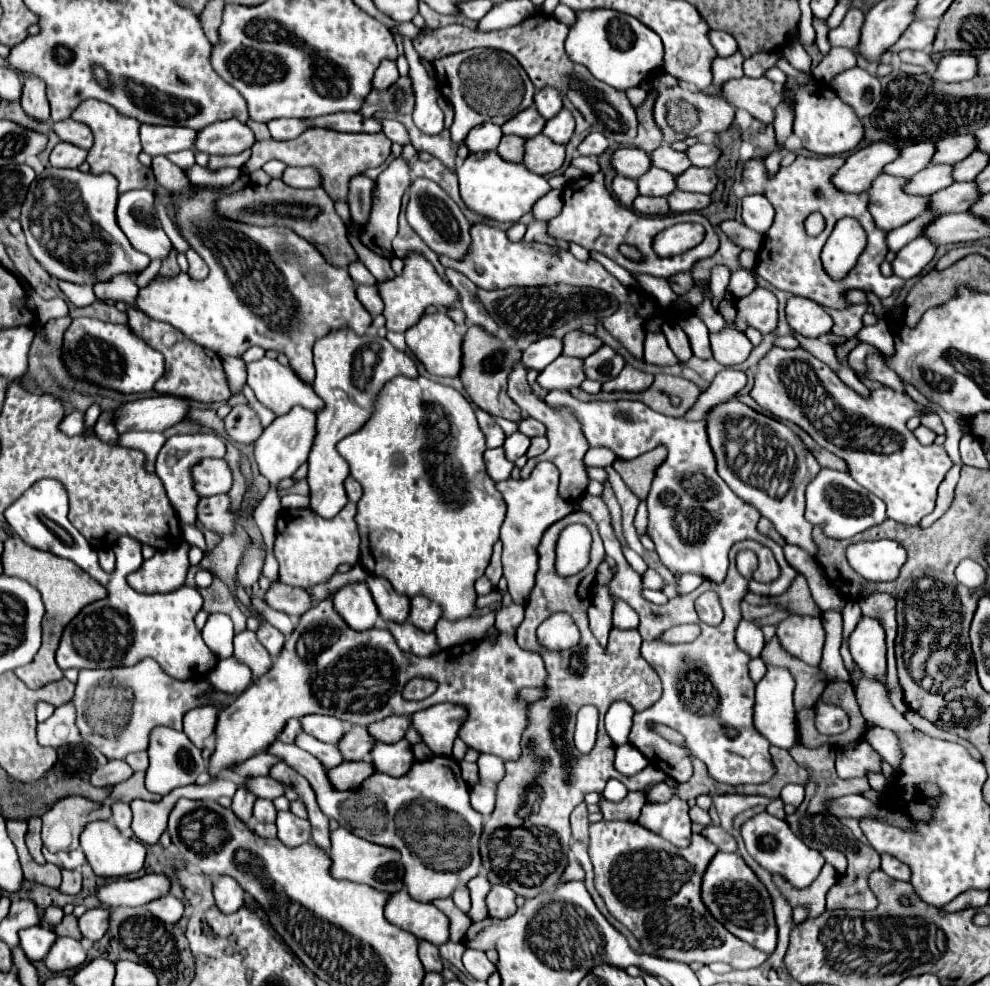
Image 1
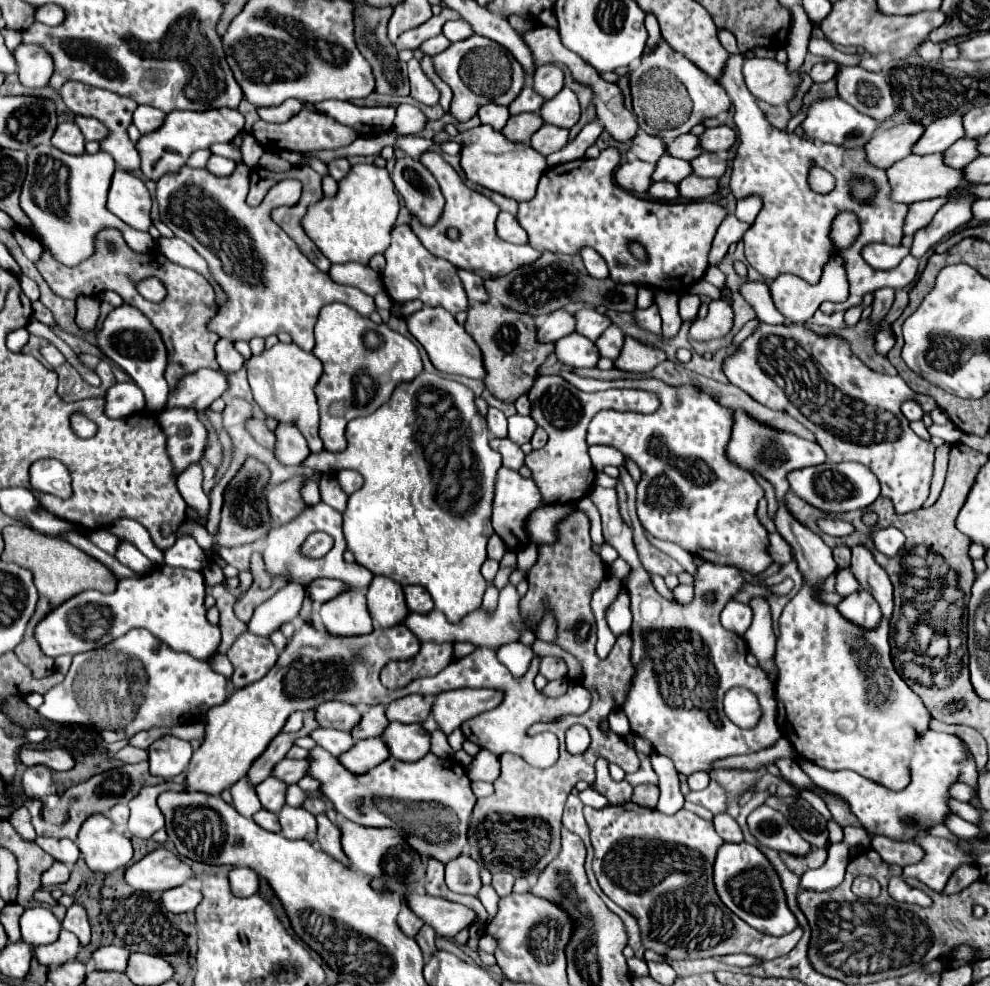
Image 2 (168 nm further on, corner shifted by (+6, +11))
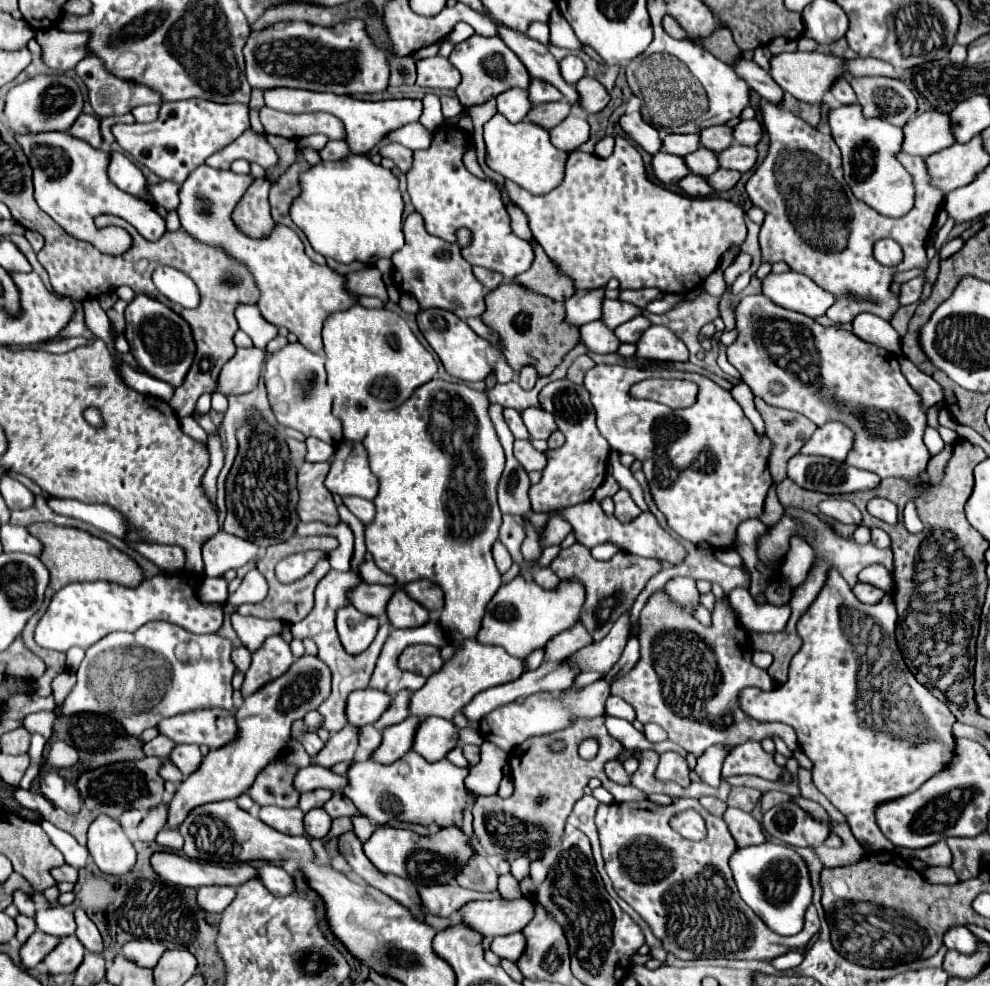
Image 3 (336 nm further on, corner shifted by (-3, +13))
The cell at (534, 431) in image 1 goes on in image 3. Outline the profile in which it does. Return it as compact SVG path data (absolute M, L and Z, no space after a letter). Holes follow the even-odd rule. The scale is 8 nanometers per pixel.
M524 365L524 367L520 369L516 381L520 383L520 387L524 387L524 389L532 389L534 383L536 383L536 379L538 379L538 371L536 371L532 365Z

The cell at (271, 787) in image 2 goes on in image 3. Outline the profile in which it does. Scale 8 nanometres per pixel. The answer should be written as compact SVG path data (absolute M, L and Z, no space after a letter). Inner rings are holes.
M308 765L304 769L298 771L296 779L294 779L294 787L298 787L298 791L314 791L314 789L330 789L330 791L338 791L342 787L346 787L348 777L346 775L338 775L328 767L322 765Z

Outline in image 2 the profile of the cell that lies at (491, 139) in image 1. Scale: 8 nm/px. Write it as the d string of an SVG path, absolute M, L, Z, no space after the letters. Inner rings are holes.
M483 105L477 111L477 115L483 125L491 125L495 131L501 131L509 119L507 107L501 107L501 105Z

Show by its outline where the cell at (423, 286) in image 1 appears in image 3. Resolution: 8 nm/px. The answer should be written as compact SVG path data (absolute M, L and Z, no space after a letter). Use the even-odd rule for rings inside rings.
M410 213L404 221L406 245L392 255L394 263L394 283L416 297L420 309L446 309L454 311L460 319L480 317L486 311L482 283L474 277L472 265L460 255L458 243L448 243L440 237L430 235L424 229L424 219L420 213Z

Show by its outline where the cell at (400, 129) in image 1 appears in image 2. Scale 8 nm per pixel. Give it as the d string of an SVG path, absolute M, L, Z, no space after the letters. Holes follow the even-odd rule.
M399 105L395 119L393 119L393 129L401 135L417 135L425 127L425 123L427 123L427 119L417 107Z

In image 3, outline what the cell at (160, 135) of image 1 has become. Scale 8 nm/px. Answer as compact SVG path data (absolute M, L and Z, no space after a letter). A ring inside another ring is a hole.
M140 105L132 109L132 115L138 123L150 123L158 117L158 105Z

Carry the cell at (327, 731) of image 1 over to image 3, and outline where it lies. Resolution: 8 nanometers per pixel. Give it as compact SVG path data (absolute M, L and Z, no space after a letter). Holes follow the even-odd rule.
M366 687L360 691L350 693L348 705L346 705L346 717L350 725L374 725L380 715L390 707L392 697L384 691Z

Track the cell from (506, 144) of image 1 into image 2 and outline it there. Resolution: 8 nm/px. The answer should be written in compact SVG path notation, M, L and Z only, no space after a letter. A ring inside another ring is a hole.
M521 113L517 117L509 117L507 125L503 127L503 135L509 137L513 143L529 143L531 135L543 125L537 113Z

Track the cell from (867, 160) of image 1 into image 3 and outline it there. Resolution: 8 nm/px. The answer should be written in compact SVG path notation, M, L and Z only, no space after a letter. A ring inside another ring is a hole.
M928 111L918 115L916 119L910 119L910 123L904 127L902 151L910 155L928 157L954 143L956 139L950 115L940 111Z

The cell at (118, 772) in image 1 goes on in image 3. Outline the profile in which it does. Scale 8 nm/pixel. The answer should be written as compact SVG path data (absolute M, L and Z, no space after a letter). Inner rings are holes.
M158 735L156 739L152 739L152 741L148 741L148 743L144 745L144 753L164 759L164 757L170 755L170 751L172 751L174 747L176 747L176 743L170 741L166 735Z

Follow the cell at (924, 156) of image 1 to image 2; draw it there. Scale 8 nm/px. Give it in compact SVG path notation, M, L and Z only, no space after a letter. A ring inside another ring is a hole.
M943 117L941 121L933 121L925 129L925 133L919 137L919 141L913 145L913 155L933 155L943 153L949 145L953 145L957 139L963 137L963 125L961 117Z

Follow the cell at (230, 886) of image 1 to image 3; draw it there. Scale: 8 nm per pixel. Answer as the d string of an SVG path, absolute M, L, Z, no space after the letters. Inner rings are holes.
M264 865L258 869L258 877L262 879L262 883L266 883L266 887L274 893L274 895L292 895L296 893L296 885L294 885L294 877L290 873L286 873L280 865Z

